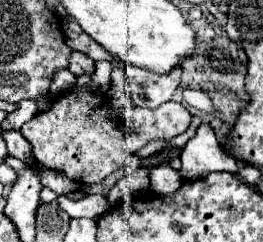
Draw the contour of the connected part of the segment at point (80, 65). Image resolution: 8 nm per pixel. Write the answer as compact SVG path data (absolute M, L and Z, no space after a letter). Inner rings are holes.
M70 53L70 65L68 69L78 77L82 73L92 73L94 71L94 61L90 57L84 57L84 53Z

